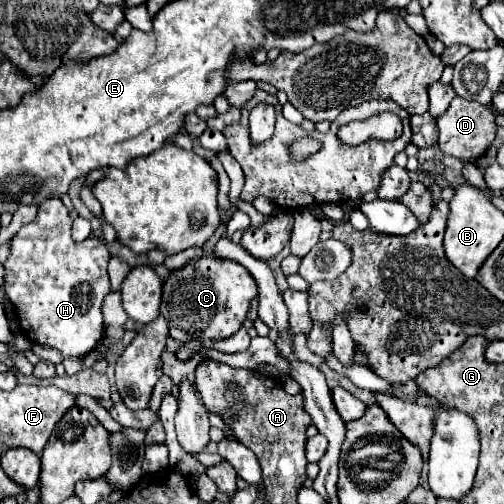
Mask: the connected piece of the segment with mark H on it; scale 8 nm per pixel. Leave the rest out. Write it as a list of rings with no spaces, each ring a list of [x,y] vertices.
[[[49,198],[39,204],[39,212],[33,222],[25,224],[11,240],[9,240],[9,258],[5,260],[5,292],[11,304],[17,310],[19,324],[23,334],[35,344],[47,344],[57,348],[65,358],[77,356],[83,358],[89,354],[101,340],[103,316],[101,302],[109,294],[109,250],[105,242],[97,236],[89,236],[83,242],[75,242],[71,238],[71,216],[67,206],[59,198]]]

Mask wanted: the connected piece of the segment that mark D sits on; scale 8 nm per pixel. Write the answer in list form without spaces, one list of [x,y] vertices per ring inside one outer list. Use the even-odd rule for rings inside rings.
[[[457,96],[457,98],[453,98],[449,110],[437,118],[437,128],[439,128],[439,142],[437,144],[443,154],[461,158],[465,162],[473,162],[493,142],[497,124],[495,124],[493,114],[487,108]]]

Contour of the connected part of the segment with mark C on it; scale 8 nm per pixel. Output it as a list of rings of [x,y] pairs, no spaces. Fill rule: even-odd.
[[[217,256],[189,260],[183,268],[173,270],[163,282],[161,314],[169,322],[169,334],[175,340],[187,338],[229,338],[235,334],[247,316],[249,302],[257,296],[255,278],[239,264]]]

